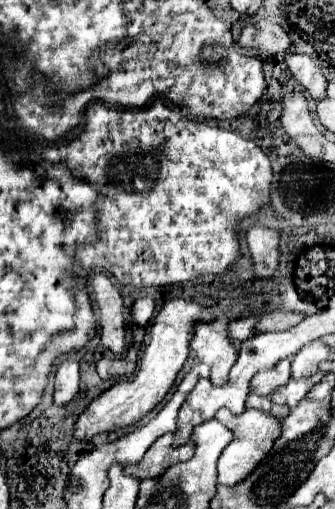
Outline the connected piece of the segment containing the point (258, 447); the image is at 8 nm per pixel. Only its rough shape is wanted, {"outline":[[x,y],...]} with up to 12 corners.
{"outline":[[246,408],[216,418],[234,432],[218,460],[218,484],[244,480],[272,450],[280,420]]}

